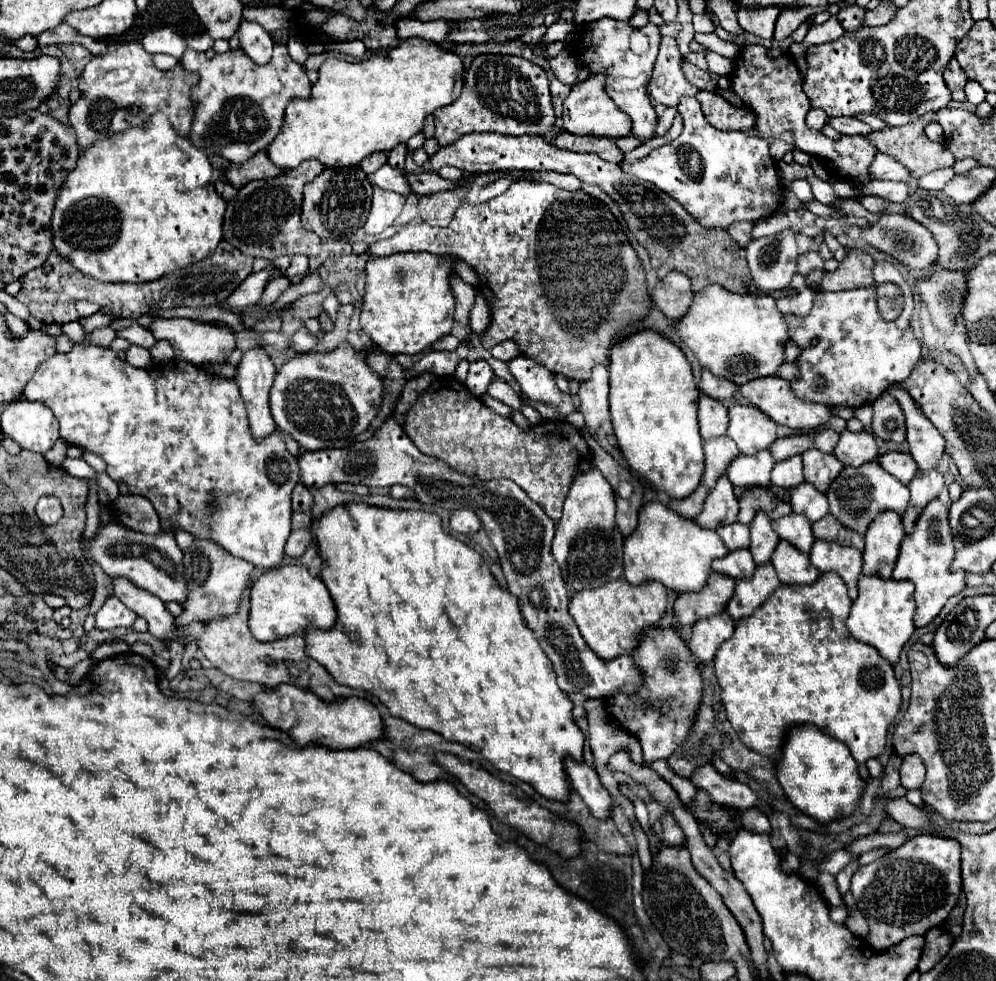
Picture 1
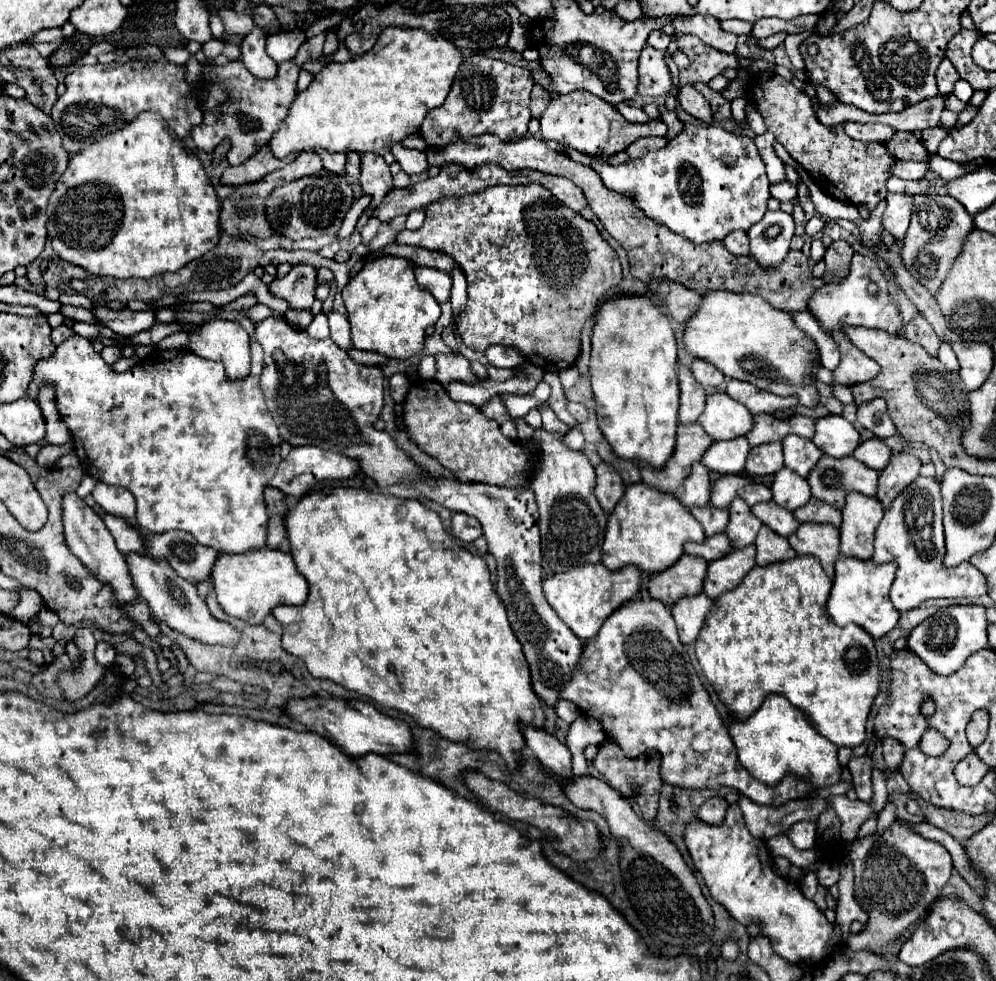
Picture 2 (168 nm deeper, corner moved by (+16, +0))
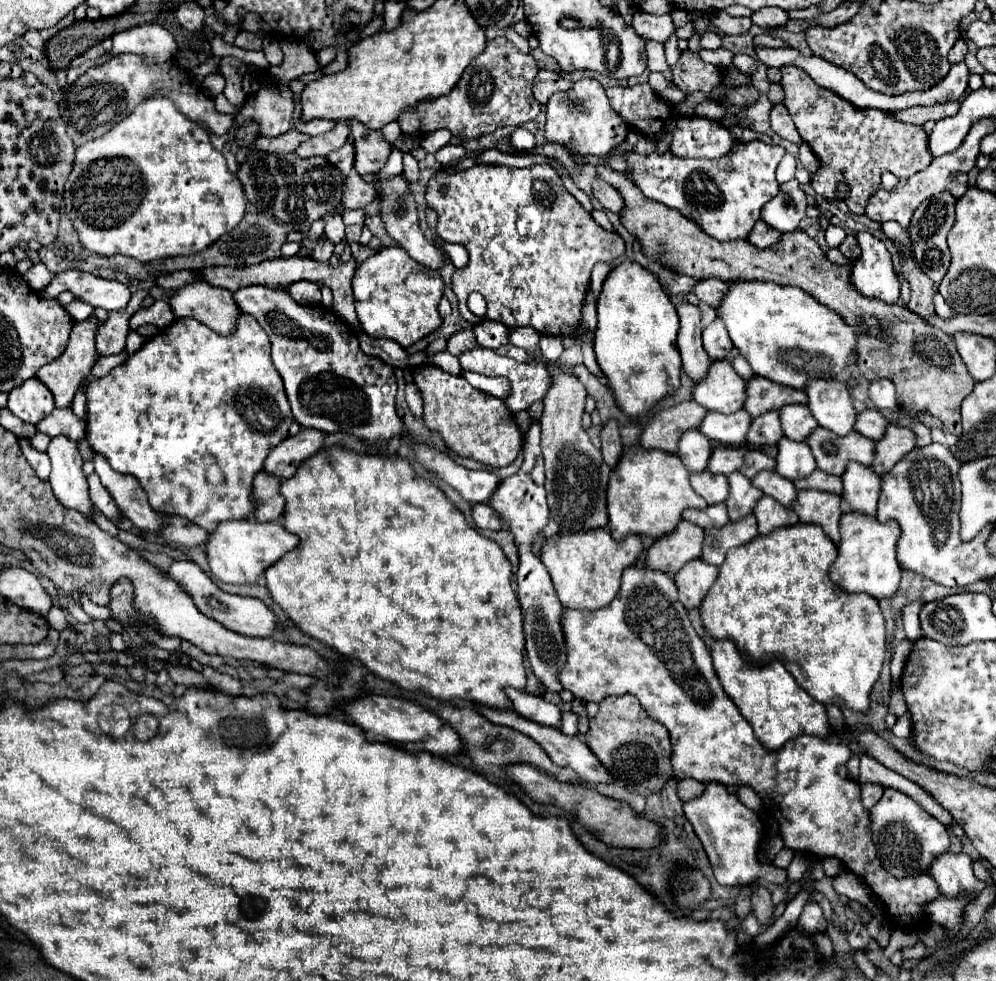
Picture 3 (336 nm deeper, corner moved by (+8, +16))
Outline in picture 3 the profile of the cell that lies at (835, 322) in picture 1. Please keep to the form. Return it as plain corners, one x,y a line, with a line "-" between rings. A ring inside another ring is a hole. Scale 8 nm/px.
858,232
856,238
862,254
850,270
852,286
862,296
884,300
886,304
896,302
900,298
900,280
894,274
892,258
884,242
870,232

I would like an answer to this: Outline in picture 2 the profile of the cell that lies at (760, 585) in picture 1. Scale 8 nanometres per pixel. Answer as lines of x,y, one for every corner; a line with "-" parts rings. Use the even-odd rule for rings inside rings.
754,544
740,548
740,550
730,550
726,556
708,562
708,574
704,580
704,594
710,598
718,598
722,592
736,588
742,578
756,566
754,562
756,548

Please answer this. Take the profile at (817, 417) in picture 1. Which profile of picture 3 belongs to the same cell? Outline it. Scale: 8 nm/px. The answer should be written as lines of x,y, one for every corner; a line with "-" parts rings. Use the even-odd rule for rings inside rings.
738,356
738,358
734,358
734,362
732,362
732,366
734,366
734,370
738,372
738,376
742,376
744,380
752,380
752,376
754,376
754,372
752,372
752,368
750,368
750,364
742,358
742,356

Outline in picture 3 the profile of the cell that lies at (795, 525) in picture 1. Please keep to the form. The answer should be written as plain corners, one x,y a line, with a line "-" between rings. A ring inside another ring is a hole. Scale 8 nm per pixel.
760,472
754,476
752,484
776,502
780,502
782,506
792,506
792,502
798,496
794,484
790,480
782,480
782,476
776,472

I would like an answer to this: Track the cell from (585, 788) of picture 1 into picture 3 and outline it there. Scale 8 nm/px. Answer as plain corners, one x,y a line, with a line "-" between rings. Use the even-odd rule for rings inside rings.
506,688
506,694
512,700
514,710
518,714
522,714
524,718
538,722
538,724
544,724
544,726
550,726
550,728
556,728
556,730
562,728
562,712
552,702
538,698
538,696
532,696
528,692
514,690
514,688

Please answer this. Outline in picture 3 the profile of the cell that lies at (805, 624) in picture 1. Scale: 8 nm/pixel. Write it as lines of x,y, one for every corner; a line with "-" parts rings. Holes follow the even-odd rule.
796,524
778,528
768,536
758,536
758,540
732,548
726,554
724,564
718,568
718,578
700,606
700,616
706,632
714,640
732,640
748,662
768,664
772,658
778,658
796,682
820,704
846,706
856,714
866,714
870,710
870,690
880,676
886,654
884,618
872,596
852,596
836,588
836,584
830,586
828,570
836,556
836,546
818,526

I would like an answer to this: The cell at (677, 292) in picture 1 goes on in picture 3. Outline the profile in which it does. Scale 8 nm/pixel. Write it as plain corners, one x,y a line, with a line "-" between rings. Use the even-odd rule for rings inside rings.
716,278
698,280
696,286
694,286
694,294
698,296
698,300
708,304
708,306
718,306
724,292
726,292
726,282
716,280

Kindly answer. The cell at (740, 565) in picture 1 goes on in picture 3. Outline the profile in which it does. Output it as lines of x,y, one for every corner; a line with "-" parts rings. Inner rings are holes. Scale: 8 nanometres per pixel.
726,504
708,506
704,512
688,508
688,510
684,510
682,518
688,520
688,522
692,522
692,524
696,524
696,526
700,526
700,528
710,528
710,526
720,528
720,526
724,526
724,524
730,522
728,512
726,512

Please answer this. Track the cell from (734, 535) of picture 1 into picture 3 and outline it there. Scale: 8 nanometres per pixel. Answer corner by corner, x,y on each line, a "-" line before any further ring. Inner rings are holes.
700,472
690,476
690,484
698,496
702,496
710,506
726,502
728,498
728,478
712,472

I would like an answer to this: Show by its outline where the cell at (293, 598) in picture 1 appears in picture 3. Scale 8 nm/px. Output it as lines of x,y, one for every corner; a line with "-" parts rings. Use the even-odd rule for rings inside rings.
230,520
226,524
220,524
220,528
210,534
206,544
206,556
210,570
222,580
230,584
258,584
260,576
276,564
284,554
298,548
300,538
296,534
290,534
282,524
266,522
260,524
256,520

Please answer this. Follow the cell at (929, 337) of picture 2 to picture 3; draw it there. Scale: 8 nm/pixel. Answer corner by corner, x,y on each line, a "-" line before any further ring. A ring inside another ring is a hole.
902,258
902,276
910,282
910,290
912,290
908,310
912,310
914,314
930,322
932,316
936,316
934,304
932,304
932,298
934,298
932,280
928,280
928,276
918,268
918,264
912,258

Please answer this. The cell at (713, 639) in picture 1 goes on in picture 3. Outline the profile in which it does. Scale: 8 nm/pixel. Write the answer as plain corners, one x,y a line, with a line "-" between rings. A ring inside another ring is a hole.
692,560
690,564
684,564
684,568
674,576
682,606
686,610
700,608
704,596
716,582
716,576
718,568
704,560

